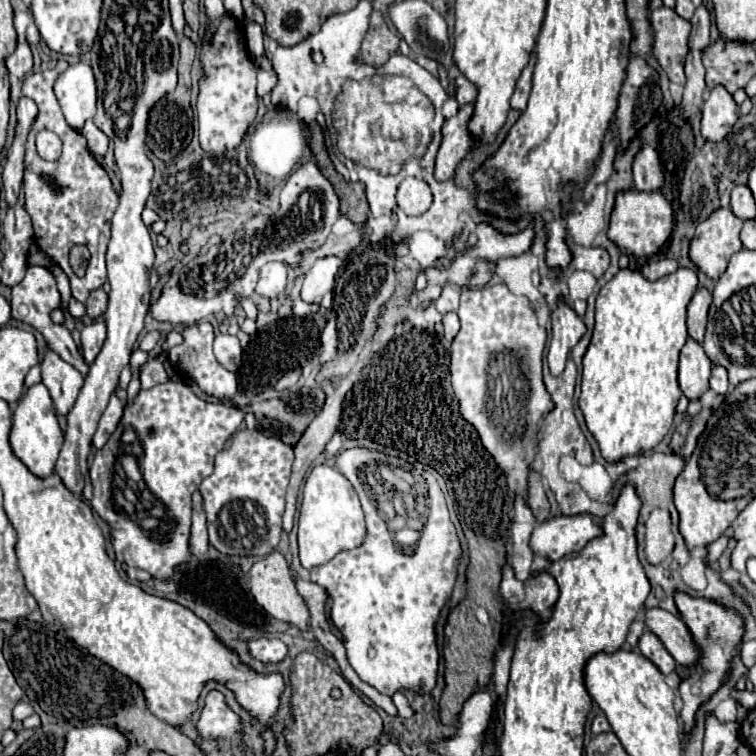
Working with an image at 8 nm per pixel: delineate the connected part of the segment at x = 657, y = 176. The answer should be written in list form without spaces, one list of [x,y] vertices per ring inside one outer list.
[[[645,144],[633,160],[633,178],[637,190],[657,190],[664,185],[664,172],[659,166],[657,152]]]

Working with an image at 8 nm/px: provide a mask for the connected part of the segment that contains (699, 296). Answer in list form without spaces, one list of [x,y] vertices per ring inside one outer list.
[[[699,288],[693,296],[693,300],[689,302],[687,308],[687,328],[689,328],[689,336],[697,342],[703,340],[705,336],[705,324],[707,324],[707,310],[711,304],[711,294],[705,288]]]

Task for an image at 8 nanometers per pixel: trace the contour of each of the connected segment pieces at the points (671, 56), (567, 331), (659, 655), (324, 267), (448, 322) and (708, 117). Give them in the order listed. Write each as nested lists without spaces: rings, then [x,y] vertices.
[[[665,6],[651,10],[649,22],[653,28],[653,58],[671,76],[671,82],[685,84],[683,62],[689,52],[687,38],[691,24]]]
[[[561,302],[553,310],[551,318],[553,318],[553,336],[551,336],[551,346],[549,346],[547,360],[549,360],[551,374],[553,376],[561,376],[571,348],[585,334],[585,324],[575,314],[575,310],[569,304],[565,304],[565,302]]]
[[[645,632],[639,638],[639,650],[643,656],[647,656],[663,674],[671,674],[677,666],[677,662],[673,660],[673,656],[665,650],[665,646],[661,644],[661,640],[653,634],[653,632]]]
[[[333,256],[333,258],[321,258],[317,260],[307,274],[303,276],[303,286],[301,286],[301,300],[307,304],[319,304],[323,294],[333,290],[339,268],[343,268],[343,260]]]
[[[447,312],[442,318],[442,323],[444,326],[443,336],[447,340],[453,340],[459,332],[459,316],[455,312]]]
[[[717,86],[717,88],[711,90],[711,94],[705,100],[701,112],[703,112],[701,134],[703,134],[705,140],[711,140],[711,142],[723,140],[731,132],[733,124],[739,118],[739,106],[737,106],[737,102],[721,86]]]

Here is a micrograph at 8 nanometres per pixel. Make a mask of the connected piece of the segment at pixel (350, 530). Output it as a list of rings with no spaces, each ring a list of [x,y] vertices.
[[[329,464],[315,466],[305,480],[297,538],[299,538],[299,558],[303,568],[325,564],[337,552],[357,548],[365,538],[365,520],[357,492],[349,484],[349,480]]]

